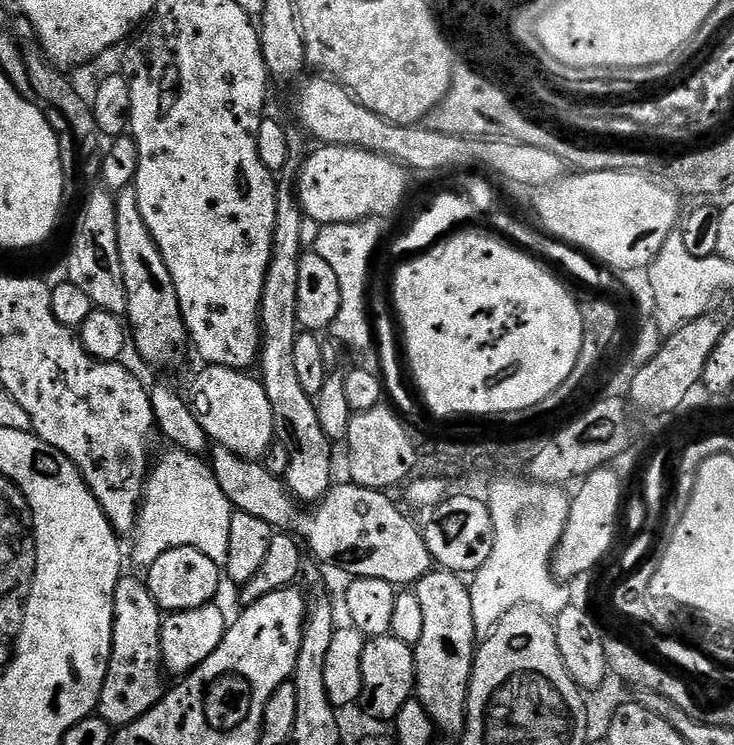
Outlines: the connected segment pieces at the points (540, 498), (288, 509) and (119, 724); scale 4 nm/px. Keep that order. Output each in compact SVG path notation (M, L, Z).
M504 478L491 484L486 503L493 522L494 542L488 560L470 580L474 630L483 638L510 610L525 606L555 618L570 606L567 587L562 586L551 568L553 550L560 544L569 518L571 499L557 485L522 482Z
M216 446L211 449L210 463L214 478L218 478L218 486L222 486L222 494L226 494L235 511L254 515L255 518L268 523L273 530L291 530L303 541L309 553L312 551L322 563L329 564L332 568L341 568L342 571L349 572L349 577L382 578L382 582L412 586L428 572L433 571L434 561L430 550L427 549L427 542L424 541L423 531L420 528L416 529L404 517L403 510L388 497L391 495L387 491L363 488L351 482L337 483L329 488L328 493L315 506L307 508L301 506L296 497L288 491L283 479L272 476L260 460L247 460L234 454L234 450Z
M121 575L114 590L114 634L112 635L112 653L106 670L106 682L102 682L102 694L98 705L98 714L113 729L125 728L130 722L142 718L164 696L166 691L166 673L162 658L160 641L160 621L162 613L154 602L147 583L136 576Z

